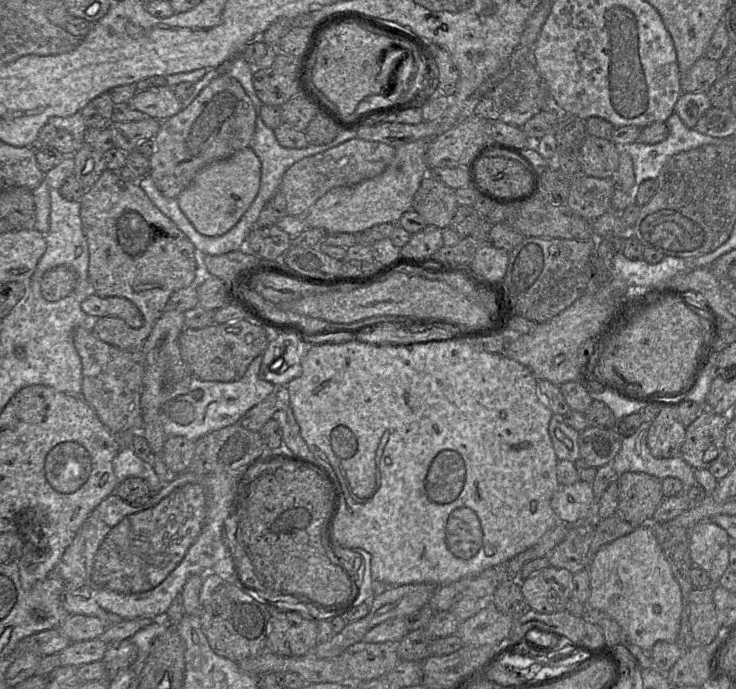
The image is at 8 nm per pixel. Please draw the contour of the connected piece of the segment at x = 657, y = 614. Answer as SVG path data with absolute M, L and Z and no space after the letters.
M649 524L639 525L629 534L601 546L589 566L589 575L588 609L599 610L612 617L620 625L626 644L650 652L659 641L676 642L683 609L682 592Z

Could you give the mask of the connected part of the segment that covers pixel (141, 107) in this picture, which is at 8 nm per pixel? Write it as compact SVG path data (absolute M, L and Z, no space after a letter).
M169 86L138 91L127 105L159 121L166 120L182 110L181 100Z

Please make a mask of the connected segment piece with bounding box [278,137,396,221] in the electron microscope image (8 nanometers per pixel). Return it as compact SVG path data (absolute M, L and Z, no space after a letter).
M355 137L326 151L301 159L287 169L278 188L285 196L287 215L306 221L313 205L329 190L355 185L380 175L395 154L396 148L391 145Z

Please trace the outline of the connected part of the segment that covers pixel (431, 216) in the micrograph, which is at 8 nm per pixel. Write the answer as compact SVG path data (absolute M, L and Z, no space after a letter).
M427 175L414 195L411 209L422 216L428 226L443 230L451 226L458 206L455 190Z

